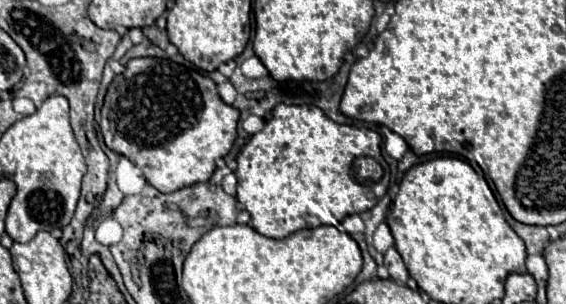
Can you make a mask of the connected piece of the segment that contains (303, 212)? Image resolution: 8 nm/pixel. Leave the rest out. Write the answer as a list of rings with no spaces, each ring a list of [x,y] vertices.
[[[277,105],[263,131],[253,135],[237,157],[237,201],[253,217],[253,229],[271,239],[285,239],[299,229],[309,229],[309,223],[311,229],[319,225],[337,227],[345,217],[369,211],[377,203],[373,189],[351,181],[351,163],[357,157],[373,157],[383,167],[381,161],[385,159],[381,157],[381,135],[377,131],[339,125],[315,105]]]

